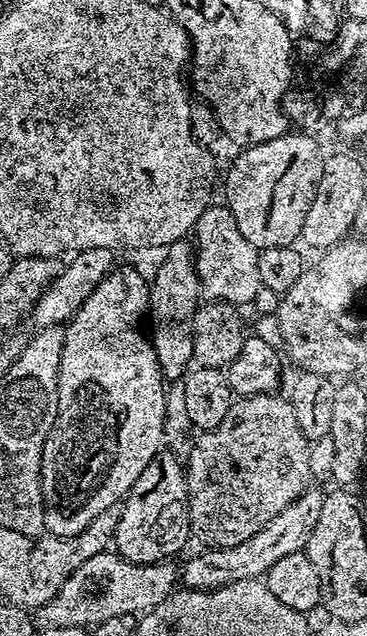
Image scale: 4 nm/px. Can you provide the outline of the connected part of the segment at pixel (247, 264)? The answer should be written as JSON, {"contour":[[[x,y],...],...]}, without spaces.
{"contour":[[[210,204],[195,226],[195,260],[202,294],[209,301],[230,301],[238,307],[256,302],[261,287],[259,251],[239,231],[235,215],[224,204]]]}

